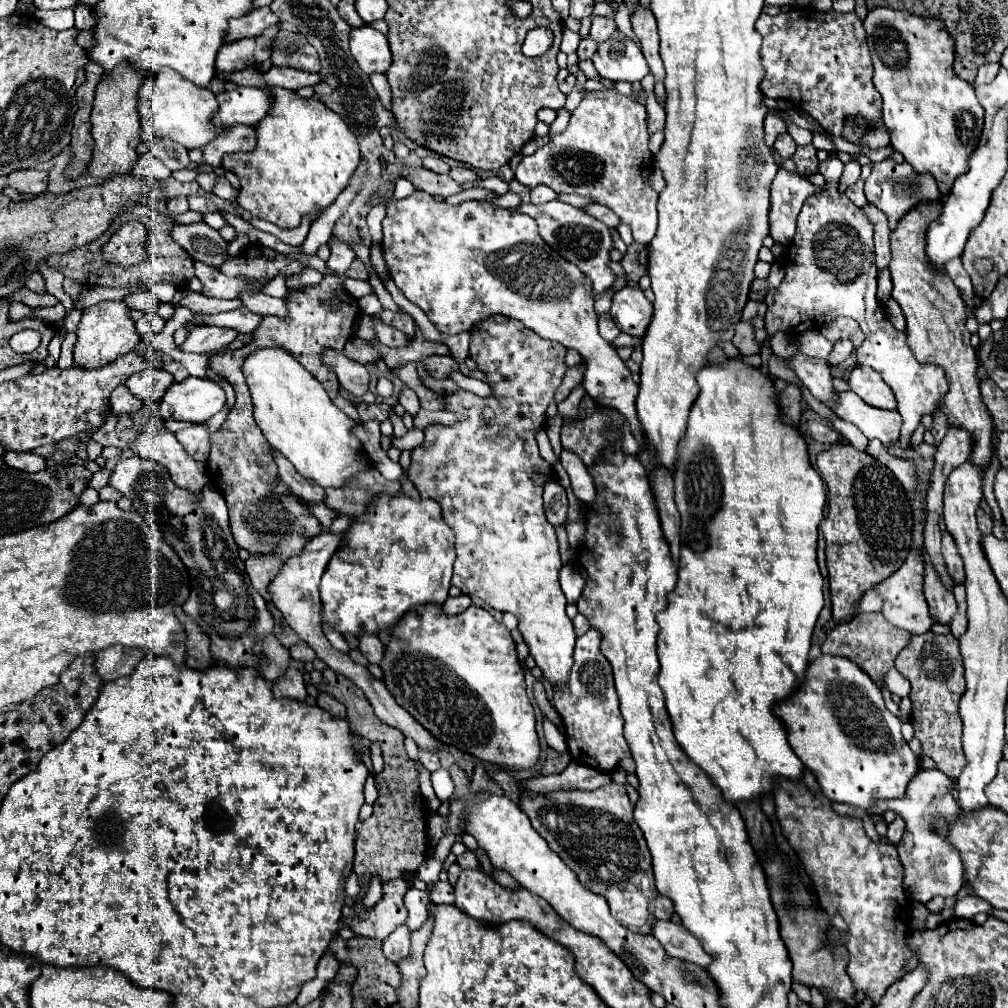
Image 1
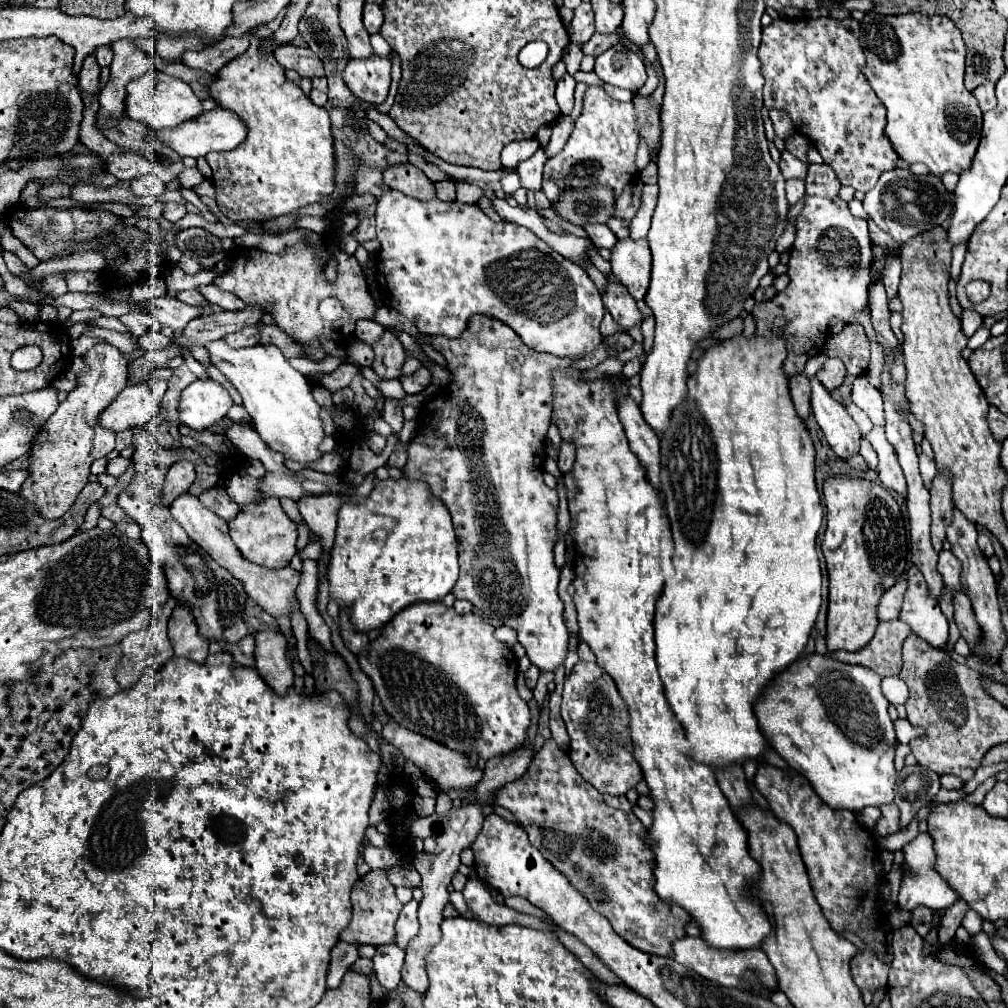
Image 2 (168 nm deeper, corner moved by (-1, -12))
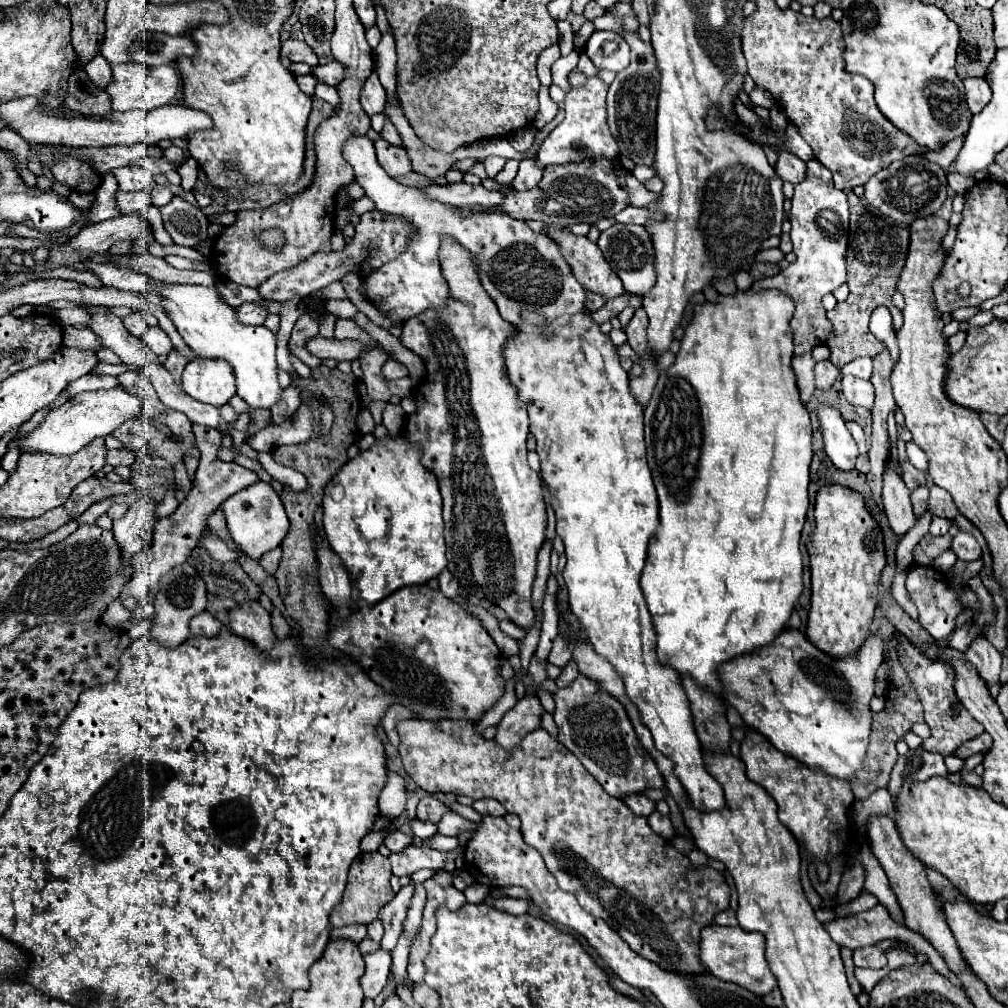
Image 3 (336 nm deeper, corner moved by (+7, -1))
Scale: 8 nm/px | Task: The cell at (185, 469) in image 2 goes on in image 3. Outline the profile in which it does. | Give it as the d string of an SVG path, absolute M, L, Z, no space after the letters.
M135 501L127 515L113 521L113 535L121 547L121 557L129 563L135 553L145 545L145 539L151 537L149 529L153 527L155 505L151 501Z

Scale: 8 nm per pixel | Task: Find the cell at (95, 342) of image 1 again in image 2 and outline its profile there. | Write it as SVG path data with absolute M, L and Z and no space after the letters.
M99 342L83 354L83 362L85 362L85 370L77 374L77 386L59 404L57 412L45 422L47 426L43 426L43 434L33 444L33 458L31 458L31 466L29 466L31 476L25 480L25 484L19 492L23 498L33 502L41 510L41 516L47 518L47 520L61 518L71 508L77 494L87 484L91 464L97 458L107 456L115 448L115 434L99 424L99 416L101 416L103 408L107 408L107 404L111 404L111 400L115 400L115 396L127 386L129 358L123 352L119 352L119 348L115 348L111 344L105 344L105 342Z

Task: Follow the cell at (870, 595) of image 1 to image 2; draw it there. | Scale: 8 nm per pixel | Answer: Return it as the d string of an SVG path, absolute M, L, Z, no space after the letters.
M899 580L895 586L891 586L891 588L881 596L881 602L879 602L879 606L877 606L877 618L879 618L879 620L895 620L895 618L899 616L905 588L907 588L907 582L905 582L905 580Z

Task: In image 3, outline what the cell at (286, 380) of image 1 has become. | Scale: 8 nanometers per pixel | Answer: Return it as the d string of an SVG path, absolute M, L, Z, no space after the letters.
M157 283L157 287L165 315L173 321L179 335L195 351L195 355L229 361L237 377L237 395L253 409L271 409L271 405L275 405L281 397L281 387L277 383L275 335L263 325L251 327L239 323L235 307L221 299L217 287L171 283Z

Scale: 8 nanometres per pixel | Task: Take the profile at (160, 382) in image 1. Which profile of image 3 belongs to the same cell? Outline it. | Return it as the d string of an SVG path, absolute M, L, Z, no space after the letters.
M121 385L111 391L85 391L63 407L51 409L49 415L25 437L19 439L21 453L49 453L49 455L73 455L97 437L109 435L123 421L139 417L143 403L139 397L127 393Z

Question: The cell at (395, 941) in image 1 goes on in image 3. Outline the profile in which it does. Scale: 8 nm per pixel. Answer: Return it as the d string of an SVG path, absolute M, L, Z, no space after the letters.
M379 949L371 955L365 955L365 975L361 979L361 985L367 999L375 999L383 991L389 977L389 967L391 955L387 951Z

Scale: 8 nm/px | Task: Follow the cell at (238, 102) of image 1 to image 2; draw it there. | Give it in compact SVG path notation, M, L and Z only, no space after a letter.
M213 108L209 112L203 112L199 118L183 122L175 128L163 130L163 132L153 132L153 138L157 138L159 142L171 146L177 154L181 156L207 156L209 152L227 152L233 150L235 146L239 146L245 136L247 136L247 124L243 124L243 120L239 120L239 116L235 116L235 112L227 110L227 108Z

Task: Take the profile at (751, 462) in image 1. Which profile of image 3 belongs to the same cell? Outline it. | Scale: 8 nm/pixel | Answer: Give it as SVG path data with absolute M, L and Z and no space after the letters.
M777 289L767 291L735 291L733 295L719 295L717 301L705 301L693 311L693 319L681 339L681 349L675 355L675 363L659 375L653 395L645 407L645 445L647 461L653 473L655 489L659 495L659 519L661 525L649 541L647 561L641 573L641 591L653 617L659 645L659 661L671 665L677 673L691 675L699 685L721 697L721 683L717 679L717 665L737 655L751 653L753 649L771 643L781 629L787 627L793 605L803 589L803 557L799 549L799 537L805 523L809 497L809 465L811 465L811 421L805 405L799 401L799 389L795 385L795 373L791 373L793 359L793 333L789 321L795 305L791 297Z

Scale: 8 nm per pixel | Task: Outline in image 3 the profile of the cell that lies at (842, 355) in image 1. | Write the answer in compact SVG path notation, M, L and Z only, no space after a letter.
M819 361L815 365L815 383L817 383L817 389L831 389L831 385L837 379L837 375L839 375L839 369L831 361Z

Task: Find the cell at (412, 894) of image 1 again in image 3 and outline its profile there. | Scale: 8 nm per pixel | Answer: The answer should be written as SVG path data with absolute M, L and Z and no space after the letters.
M413 883L401 887L401 891L393 897L393 901L389 901L379 911L379 919L383 921L383 927L385 927L385 935L381 939L383 951L393 951L393 947L397 943L397 937L403 931L403 921L407 917L407 909L411 907L413 893L415 893L415 885Z

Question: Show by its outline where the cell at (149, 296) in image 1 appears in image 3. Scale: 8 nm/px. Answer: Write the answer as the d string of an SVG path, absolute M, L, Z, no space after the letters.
M135 313L135 315L129 315L129 317L123 317L123 325L127 327L129 333L133 333L135 337L143 337L147 325L145 325L145 315L143 313Z

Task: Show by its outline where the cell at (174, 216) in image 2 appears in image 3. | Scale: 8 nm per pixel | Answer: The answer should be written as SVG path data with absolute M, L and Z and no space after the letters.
M155 185L149 189L149 195L151 195L151 203L157 205L157 207L163 207L171 201L173 193L169 191L169 187L163 187L163 185Z

